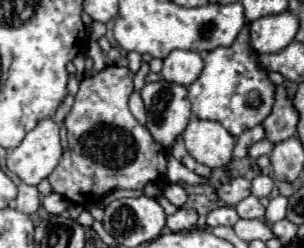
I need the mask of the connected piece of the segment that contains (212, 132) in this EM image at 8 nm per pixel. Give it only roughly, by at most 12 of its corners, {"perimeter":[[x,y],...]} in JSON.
{"perimeter":[[191,119],[183,143],[211,169],[233,159],[235,139],[217,121]]}

